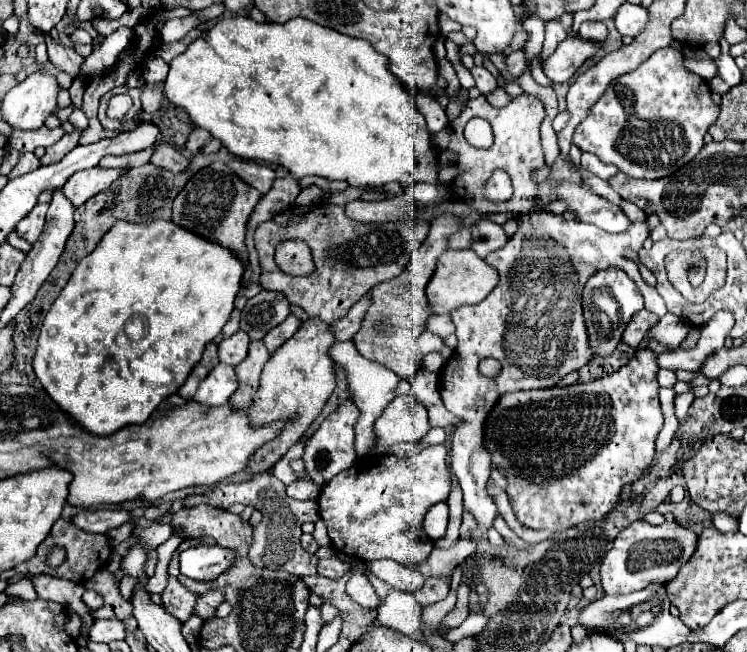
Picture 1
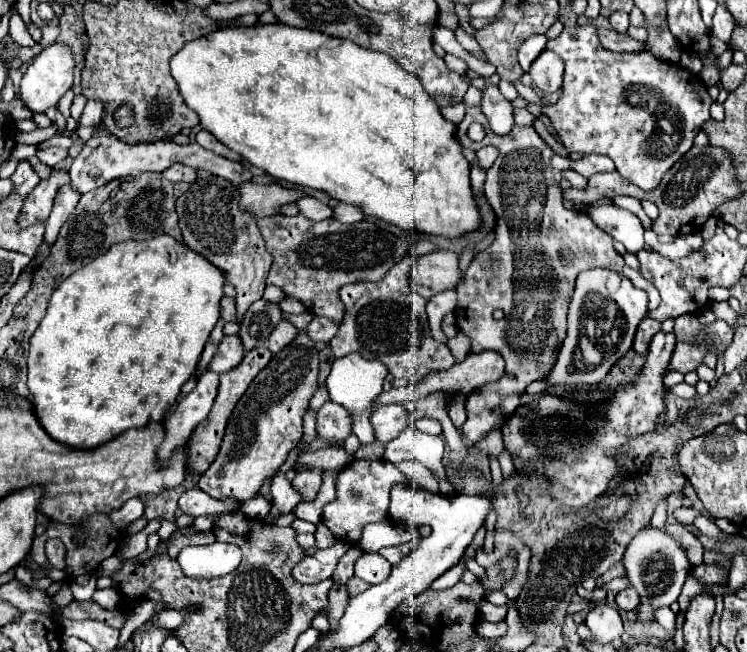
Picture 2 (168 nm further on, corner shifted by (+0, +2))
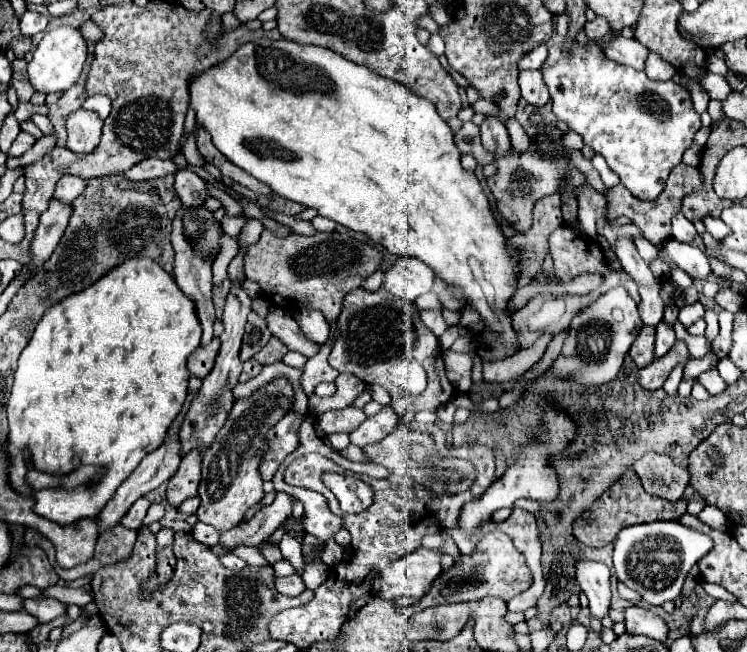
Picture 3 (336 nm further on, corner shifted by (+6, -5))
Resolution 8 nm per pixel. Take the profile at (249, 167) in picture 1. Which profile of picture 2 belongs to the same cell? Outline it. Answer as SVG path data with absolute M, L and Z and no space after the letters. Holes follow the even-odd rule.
M99 122L95 126L95 134L93 138L89 138L83 146L83 150L79 152L79 156L73 160L69 176L71 176L71 184L81 192L89 192L93 188L103 186L105 182L113 180L113 178L125 178L131 174L143 174L143 172L163 172L165 168L171 168L171 164L185 164L191 168L203 168L215 176L227 178L233 184L241 184L241 182L249 182L251 180L251 172L233 160L227 160L223 156L217 156L205 148L201 148L199 144L187 144L187 146L179 146L175 142L155 142L155 144L123 144L121 140L117 140L105 126L103 122Z

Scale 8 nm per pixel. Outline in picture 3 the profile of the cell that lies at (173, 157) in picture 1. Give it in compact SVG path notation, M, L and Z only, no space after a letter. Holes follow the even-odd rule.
M189 169L175 173L175 191L181 197L185 207L201 205L205 201L205 197L207 197L205 181L199 175L195 175L193 171L189 171Z

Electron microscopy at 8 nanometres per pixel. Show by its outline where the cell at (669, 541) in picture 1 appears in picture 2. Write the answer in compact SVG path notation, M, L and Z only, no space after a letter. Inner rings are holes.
M627 588L623 592L619 592L615 596L615 604L621 608L621 610L635 610L639 606L639 596L635 592L635 588Z

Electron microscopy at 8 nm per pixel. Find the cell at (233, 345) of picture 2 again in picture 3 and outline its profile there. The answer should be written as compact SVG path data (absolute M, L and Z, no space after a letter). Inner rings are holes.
M213 337L213 341L207 345L207 347L199 347L187 361L187 369L191 375L199 377L199 379L205 379L205 375L209 375L209 371L213 369L215 365L215 359L217 359L217 353L219 353L219 339Z

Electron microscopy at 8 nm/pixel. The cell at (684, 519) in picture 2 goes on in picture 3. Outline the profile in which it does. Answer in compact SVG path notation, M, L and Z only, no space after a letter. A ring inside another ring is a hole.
M707 505L699 515L697 515L705 525L717 529L717 531L729 531L731 529L731 523L727 521L725 513L713 505Z

